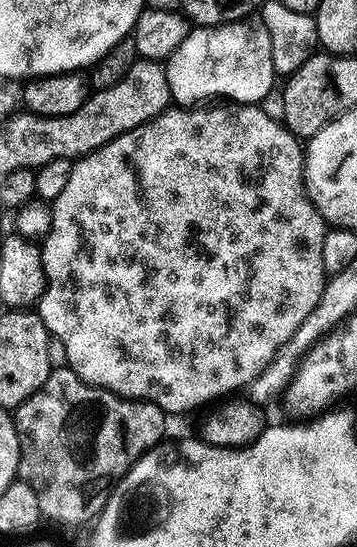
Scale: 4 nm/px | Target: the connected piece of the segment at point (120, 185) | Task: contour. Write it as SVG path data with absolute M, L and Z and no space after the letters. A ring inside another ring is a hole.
M205 104L200 108L170 108L161 113L158 118L152 118L147 124L139 124L139 128L131 128L131 132L123 132L115 136L115 140L111 140L106 146L100 146L95 152L86 154L84 158L78 158L73 162L71 177L67 180L66 187L51 203L53 208L51 232L47 232L47 236L40 243L43 272L45 273L45 290L41 294L41 299L37 301L35 309L50 335L59 339L63 348L67 348L68 369L74 370L87 384L97 386L101 390L110 390L112 394L117 394L121 398L135 398L138 402L150 402L169 416L185 414L188 410L197 410L200 406L205 406L208 402L223 397L224 394L235 393L240 386L242 389L248 387L250 382L254 382L263 372L263 368L267 368L267 364L277 354L279 348L287 344L287 340L291 340L295 328L299 328L299 324L303 324L303 320L311 316L315 304L319 304L319 296L323 296L323 288L327 281L323 268L323 240L327 223L315 208L313 201L310 200L308 191L305 190L305 152L302 143L297 135L293 134L276 117L273 119L267 111L261 109L265 108L257 104Z

